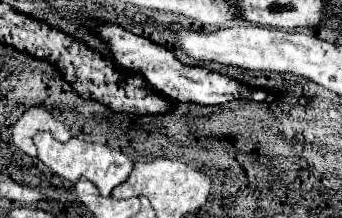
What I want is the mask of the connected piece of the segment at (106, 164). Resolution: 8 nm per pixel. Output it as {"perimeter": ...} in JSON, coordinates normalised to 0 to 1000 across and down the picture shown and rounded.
{"perimeter":[[[126,606],[126,615],[102,615],[96,633],[102,670],[108,670],[108,725],[167,807],[202,826],[202,835],[225,835],[231,817],[254,817],[260,835],[272,835],[289,881],[301,899],[319,899],[325,872],[365,835],[371,807],[383,798],[389,780],[389,743],[377,716],[365,716],[360,697],[336,697],[325,688],[319,670],[301,670],[301,661],[266,661],[266,651],[249,651],[249,642],[231,642],[231,633],[208,633],[202,651],[178,661],[167,651],[149,615]]]}

